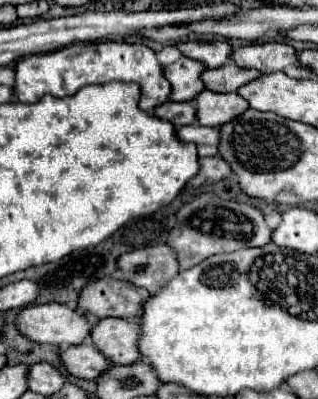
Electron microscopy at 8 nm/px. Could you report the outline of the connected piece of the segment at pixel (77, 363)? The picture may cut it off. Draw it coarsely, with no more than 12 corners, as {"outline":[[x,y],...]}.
{"outline":[[89,341],[63,351],[71,375],[97,379],[113,363]]}

